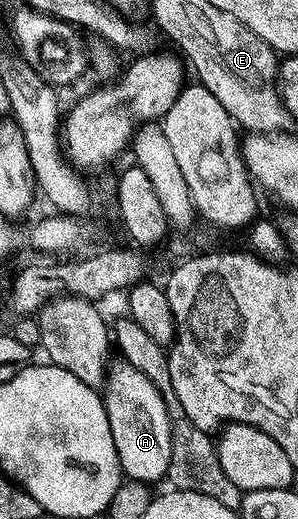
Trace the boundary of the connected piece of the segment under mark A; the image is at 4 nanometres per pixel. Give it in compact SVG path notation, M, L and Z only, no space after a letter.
M117 357L108 364L105 372L103 398L122 476L148 485L164 480L171 465L171 421L157 386L135 365Z

